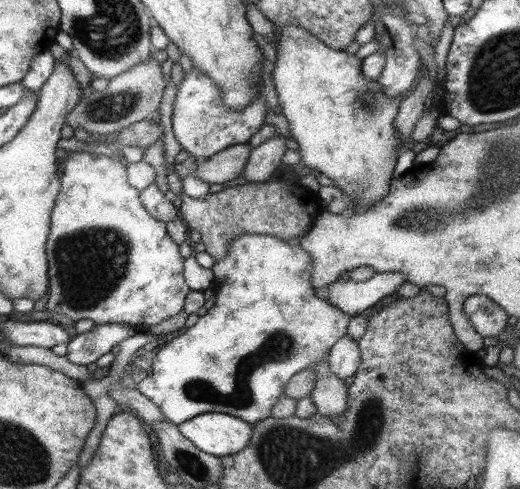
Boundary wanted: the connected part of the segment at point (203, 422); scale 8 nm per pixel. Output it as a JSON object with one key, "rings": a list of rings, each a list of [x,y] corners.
{"rings":[[[202,413],[178,425],[197,449],[215,457],[239,453],[247,447],[254,425],[226,413]]]}

